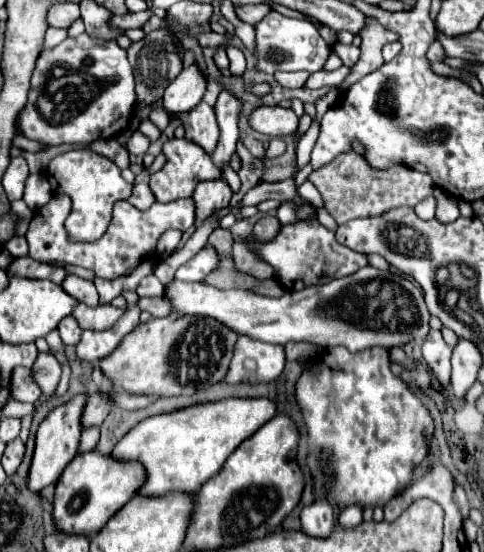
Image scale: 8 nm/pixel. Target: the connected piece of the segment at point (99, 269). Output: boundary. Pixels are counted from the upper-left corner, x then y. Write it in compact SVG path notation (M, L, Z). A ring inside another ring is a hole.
M53 195L53 199L35 211L29 231L27 231L27 243L29 243L29 257L43 261L43 263L59 263L59 265L79 265L85 269L91 269L97 277L103 279L117 279L129 271L133 271L143 259L155 255L157 239L167 229L179 229L187 231L195 223L195 201L193 199L179 199L171 203L153 203L149 211L139 211L131 207L129 201L119 201L113 207L113 219L101 239L95 243L71 243L65 233L65 219L67 209L71 207L71 199L67 195Z

